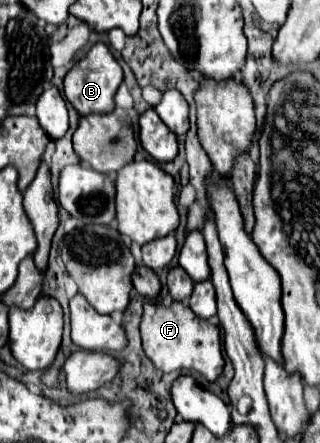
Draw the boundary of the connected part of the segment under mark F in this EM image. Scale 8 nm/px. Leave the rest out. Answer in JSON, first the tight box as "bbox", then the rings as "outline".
{"bbox":[141,302,225,382],"outline":[[[145,302],[145,312],[141,318],[141,338],[143,350],[155,368],[161,372],[175,370],[193,370],[203,374],[209,382],[215,382],[225,366],[221,354],[221,334],[217,326],[211,326],[207,320],[195,316],[191,308],[183,302],[173,302],[171,308],[155,306]]]}

